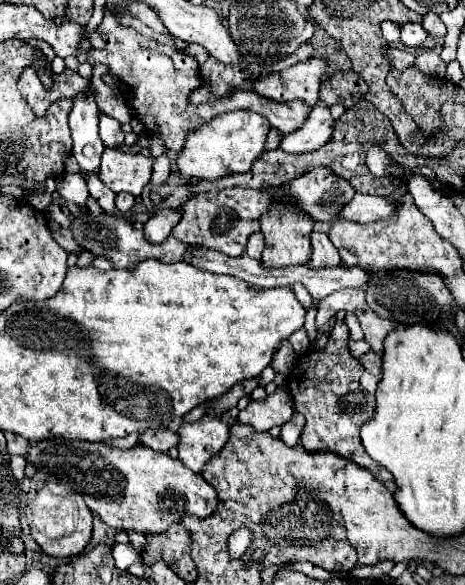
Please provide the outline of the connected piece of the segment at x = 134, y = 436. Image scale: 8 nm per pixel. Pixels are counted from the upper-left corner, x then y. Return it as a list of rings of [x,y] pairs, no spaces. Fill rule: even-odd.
[[[132,433],[125,438],[110,439],[110,445],[120,448],[128,449],[138,443],[139,433]]]

